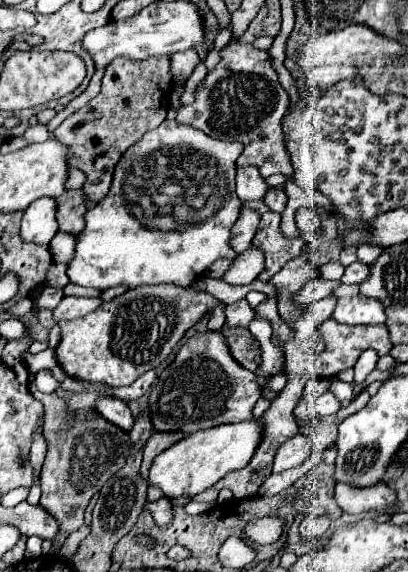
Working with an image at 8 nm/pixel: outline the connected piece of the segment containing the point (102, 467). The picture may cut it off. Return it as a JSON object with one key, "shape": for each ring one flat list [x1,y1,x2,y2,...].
{"shape":[[31,384,31,394,45,406,45,426,43,434,49,442,47,460,41,470,41,506,47,510,59,524,59,534,53,538,53,552,59,554,65,538,83,524,83,512,97,494,107,478,111,478,127,460,129,434,115,428,105,418,95,418,93,422,81,422,71,426,67,414,63,414,63,402,55,394,41,394,35,384]]}

